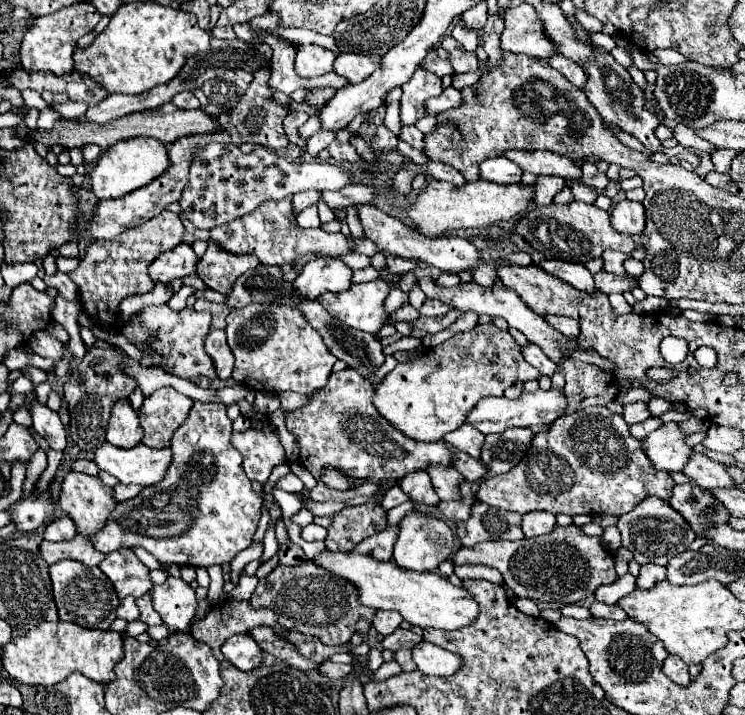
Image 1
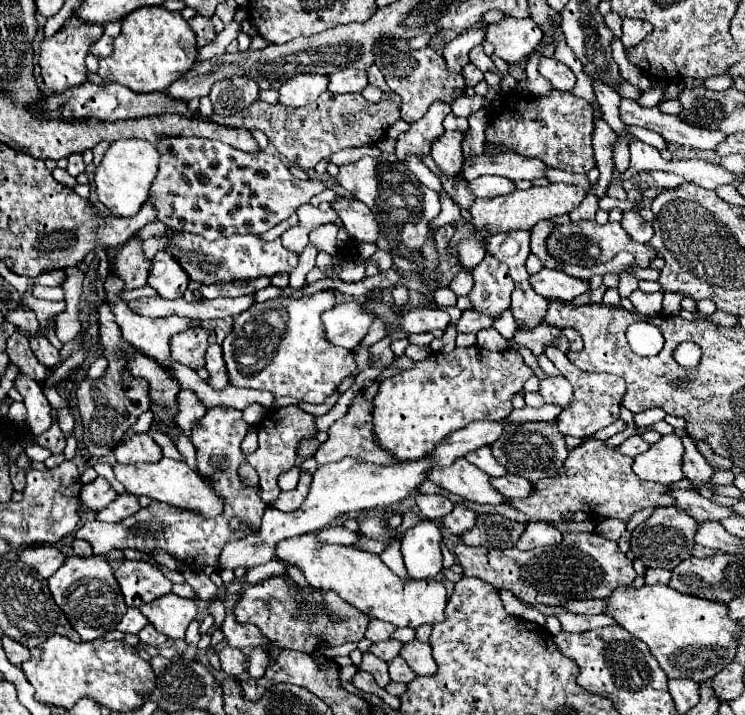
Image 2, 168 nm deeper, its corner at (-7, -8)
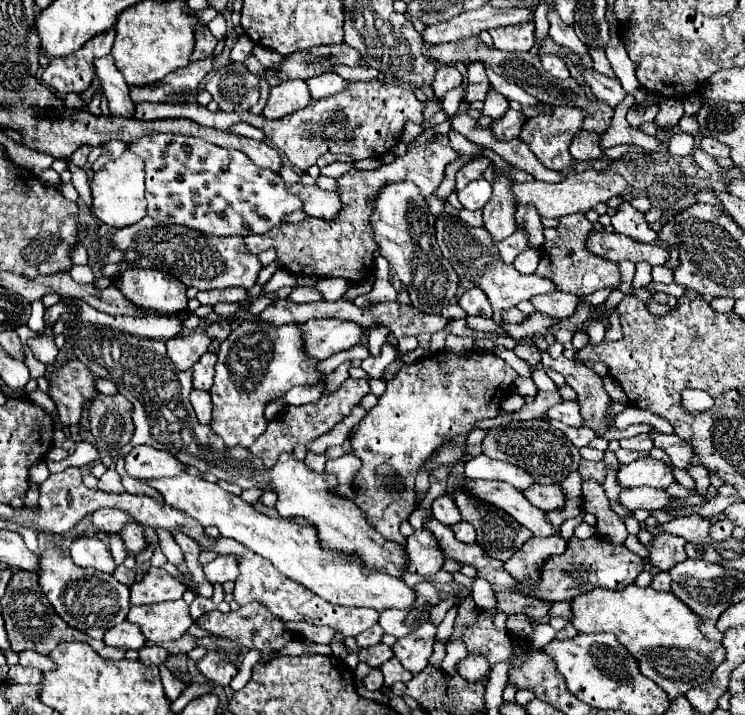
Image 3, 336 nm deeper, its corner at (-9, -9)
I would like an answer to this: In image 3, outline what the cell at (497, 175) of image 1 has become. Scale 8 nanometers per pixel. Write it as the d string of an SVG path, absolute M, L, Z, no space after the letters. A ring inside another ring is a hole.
M478 178L476 182L470 182L464 190L458 192L458 200L466 210L482 210L484 204L492 196L492 184L484 178Z

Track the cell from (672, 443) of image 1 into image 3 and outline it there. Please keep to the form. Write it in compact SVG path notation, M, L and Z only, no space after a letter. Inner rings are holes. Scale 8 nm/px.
M650 456L638 458L632 464L620 466L618 470L618 484L622 488L636 488L636 486L650 486L650 488L668 488L674 482L672 468L660 460Z

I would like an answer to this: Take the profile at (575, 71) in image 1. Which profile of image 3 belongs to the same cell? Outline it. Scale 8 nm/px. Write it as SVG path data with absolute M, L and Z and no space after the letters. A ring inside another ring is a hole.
M544 56L544 58L542 58L542 66L544 66L544 70L550 72L554 78L568 78L568 76L570 76L568 66L566 66L564 60L558 58L558 56Z

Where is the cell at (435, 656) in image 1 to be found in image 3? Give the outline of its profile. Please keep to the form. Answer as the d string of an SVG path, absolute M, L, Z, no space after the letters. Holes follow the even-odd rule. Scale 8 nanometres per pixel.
M424 622L416 632L396 640L396 644L392 646L394 656L412 674L422 672L428 666L428 658L432 654L434 634L436 634L436 626L430 622Z

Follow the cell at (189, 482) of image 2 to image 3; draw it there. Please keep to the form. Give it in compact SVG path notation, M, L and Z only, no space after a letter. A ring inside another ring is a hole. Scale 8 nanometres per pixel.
M180 474L174 478L158 478L148 480L148 486L156 488L164 502L190 514L196 518L204 528L216 526L222 536L232 538L240 544L244 544L248 550L260 554L262 558L270 560L278 572L282 572L286 578L306 586L316 596L324 598L330 604L338 606L364 606L374 608L378 612L386 608L398 608L410 612L414 608L416 594L412 588L406 586L404 580L398 580L384 572L374 572L370 576L362 574L362 562L356 556L346 556L342 552L322 550L316 538L316 530L310 526L300 526L296 522L284 520L284 518L270 518L250 504L246 504L240 496L234 496L220 488L218 484L206 482L198 476Z

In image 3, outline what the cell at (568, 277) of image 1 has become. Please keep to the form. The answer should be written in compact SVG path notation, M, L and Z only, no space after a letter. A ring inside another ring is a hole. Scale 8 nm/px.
M450 214L438 216L436 240L444 258L448 258L448 262L454 266L454 272L460 278L466 278L484 290L484 294L488 296L494 308L494 316L500 316L502 310L514 308L522 300L530 300L536 294L546 294L554 290L554 284L548 282L548 278L540 278L536 274L524 276L518 270L514 270L514 266L504 264L500 254L496 254L496 244L492 242L492 234L488 234L488 230L484 228L468 226L460 216L450 216Z

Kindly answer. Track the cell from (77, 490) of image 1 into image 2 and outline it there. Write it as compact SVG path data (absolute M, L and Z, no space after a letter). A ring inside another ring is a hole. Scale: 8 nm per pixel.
M98 477L96 481L92 481L88 485L82 485L80 501L82 501L82 507L88 513L98 513L104 507L108 507L108 503L112 503L116 499L116 495L118 493L108 485L108 481Z

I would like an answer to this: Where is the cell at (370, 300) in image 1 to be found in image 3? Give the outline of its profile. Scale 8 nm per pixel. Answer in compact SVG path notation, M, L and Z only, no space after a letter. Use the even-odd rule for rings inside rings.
M320 318L302 324L300 332L304 340L304 352L308 354L308 358L322 362L336 352L352 348L360 340L362 328L356 326L356 322L348 320Z

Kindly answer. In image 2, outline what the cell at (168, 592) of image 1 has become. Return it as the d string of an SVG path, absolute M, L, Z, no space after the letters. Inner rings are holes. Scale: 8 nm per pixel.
M168 593L150 605L142 605L140 611L158 629L158 633L168 635L170 639L184 639L190 621L196 619L196 601Z

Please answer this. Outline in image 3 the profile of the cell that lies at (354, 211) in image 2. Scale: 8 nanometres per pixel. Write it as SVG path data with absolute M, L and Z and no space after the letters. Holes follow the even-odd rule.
M286 182L286 186L288 186L288 190L292 190L292 194L302 198L302 202L304 202L302 210L308 216L334 220L338 216L338 212L342 210L342 202L334 190L320 190L318 186L306 186L302 182L294 182L294 184Z

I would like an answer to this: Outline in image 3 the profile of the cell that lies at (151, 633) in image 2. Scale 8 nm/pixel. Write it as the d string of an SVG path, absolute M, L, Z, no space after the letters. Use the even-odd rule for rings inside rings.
M146 644L142 650L140 650L140 662L144 662L146 666L160 666L160 664L166 664L168 662L168 652L156 644Z

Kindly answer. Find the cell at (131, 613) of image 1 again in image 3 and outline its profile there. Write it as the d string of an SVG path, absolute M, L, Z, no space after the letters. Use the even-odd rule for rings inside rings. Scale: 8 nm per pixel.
M122 622L120 626L114 626L104 634L104 644L112 648L124 648L124 650L140 650L140 646L146 644L144 634L140 634L140 626Z

